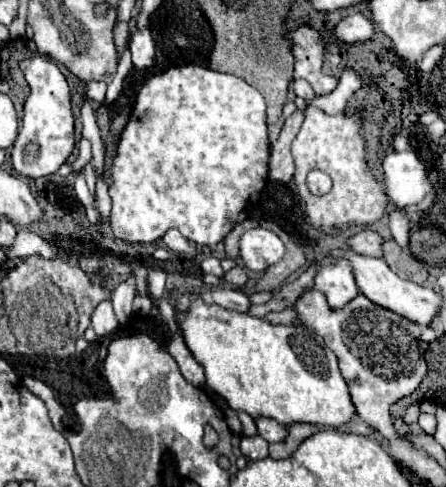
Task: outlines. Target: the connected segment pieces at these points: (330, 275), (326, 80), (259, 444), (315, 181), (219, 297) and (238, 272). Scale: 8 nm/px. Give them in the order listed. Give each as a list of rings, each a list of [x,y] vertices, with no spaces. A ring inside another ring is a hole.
[[[347,261],[325,265],[307,291],[323,291],[331,309],[343,309],[359,293]]]
[[[305,23],[289,31],[287,37],[291,41],[291,53],[295,57],[293,77],[305,79],[313,87],[315,95],[331,93],[337,87],[337,79],[331,75],[321,75],[325,43],[319,31]]]
[[[253,435],[253,437],[241,437],[241,453],[247,457],[247,459],[263,459],[267,455],[267,441],[261,437],[261,435]]]
[[[311,171],[309,173],[309,191],[315,195],[325,195],[331,189],[331,177],[327,177],[323,171]]]
[[[215,289],[215,291],[195,291],[193,295],[201,295],[207,303],[217,303],[223,305],[225,309],[235,309],[247,313],[251,309],[251,301],[245,293],[233,291],[233,289]]]
[[[237,265],[237,267],[233,269],[233,271],[225,273],[225,275],[223,275],[223,279],[225,279],[227,283],[231,283],[231,285],[237,285],[237,287],[243,287],[243,285],[245,285],[245,281],[247,281],[247,275],[245,275],[245,269]]]

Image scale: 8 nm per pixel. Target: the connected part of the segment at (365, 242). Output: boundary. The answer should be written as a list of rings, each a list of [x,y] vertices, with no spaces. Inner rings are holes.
[[[361,229],[359,233],[351,235],[347,239],[347,245],[355,251],[355,253],[361,253],[361,255],[369,255],[369,257],[381,257],[381,237],[371,231],[371,229]]]

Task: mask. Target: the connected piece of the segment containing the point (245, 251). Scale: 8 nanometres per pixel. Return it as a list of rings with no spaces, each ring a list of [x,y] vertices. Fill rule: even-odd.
[[[247,231],[241,237],[241,259],[247,269],[263,273],[285,253],[281,239],[273,231]]]

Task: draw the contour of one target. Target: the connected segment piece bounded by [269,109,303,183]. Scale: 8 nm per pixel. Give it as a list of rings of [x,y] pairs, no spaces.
[[[295,111],[283,125],[279,139],[271,145],[271,161],[269,161],[269,179],[277,183],[289,183],[295,171],[291,157],[291,143],[303,123],[303,111]]]

